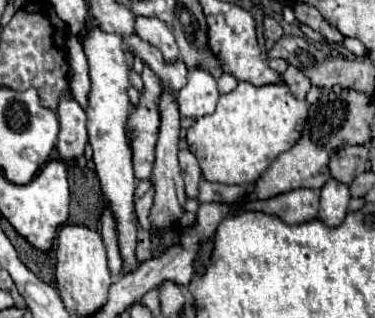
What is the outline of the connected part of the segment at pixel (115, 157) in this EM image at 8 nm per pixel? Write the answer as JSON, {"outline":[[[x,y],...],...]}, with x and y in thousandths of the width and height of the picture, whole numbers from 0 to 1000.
{"outline":[[[235,82],[229,113],[213,119],[235,201],[240,201],[240,327],[235,327],[235,428],[251,465],[251,516],[256,547],[272,579],[277,623],[288,629],[309,698],[315,698],[315,761],[331,818],[331,849],[357,849],[368,818],[357,805],[363,780],[363,711],[357,711],[357,535],[352,535],[352,478],[336,434],[336,365],[347,358],[347,314],[336,296],[341,258],[341,201],[336,170],[325,157],[325,119],[309,107],[283,107],[256,82]]]}

